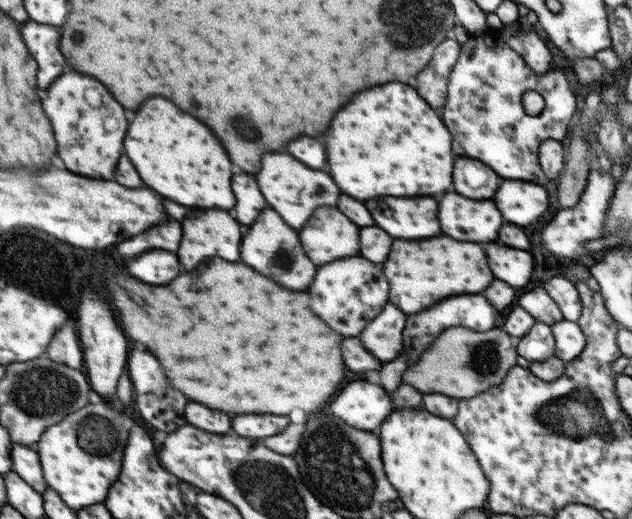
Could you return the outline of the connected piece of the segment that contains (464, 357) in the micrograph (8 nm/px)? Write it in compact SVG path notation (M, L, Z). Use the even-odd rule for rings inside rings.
M465 327L449 329L449 333L443 333L441 341L433 345L433 349L426 349L429 353L423 353L420 357L425 361L408 366L402 383L409 383L421 393L442 393L458 399L475 397L507 379L513 365L517 365L515 345L517 343L513 343L512 336L501 329L487 333L475 333ZM451 377L453 381L449 381ZM449 385L455 385L457 389L449 389Z

